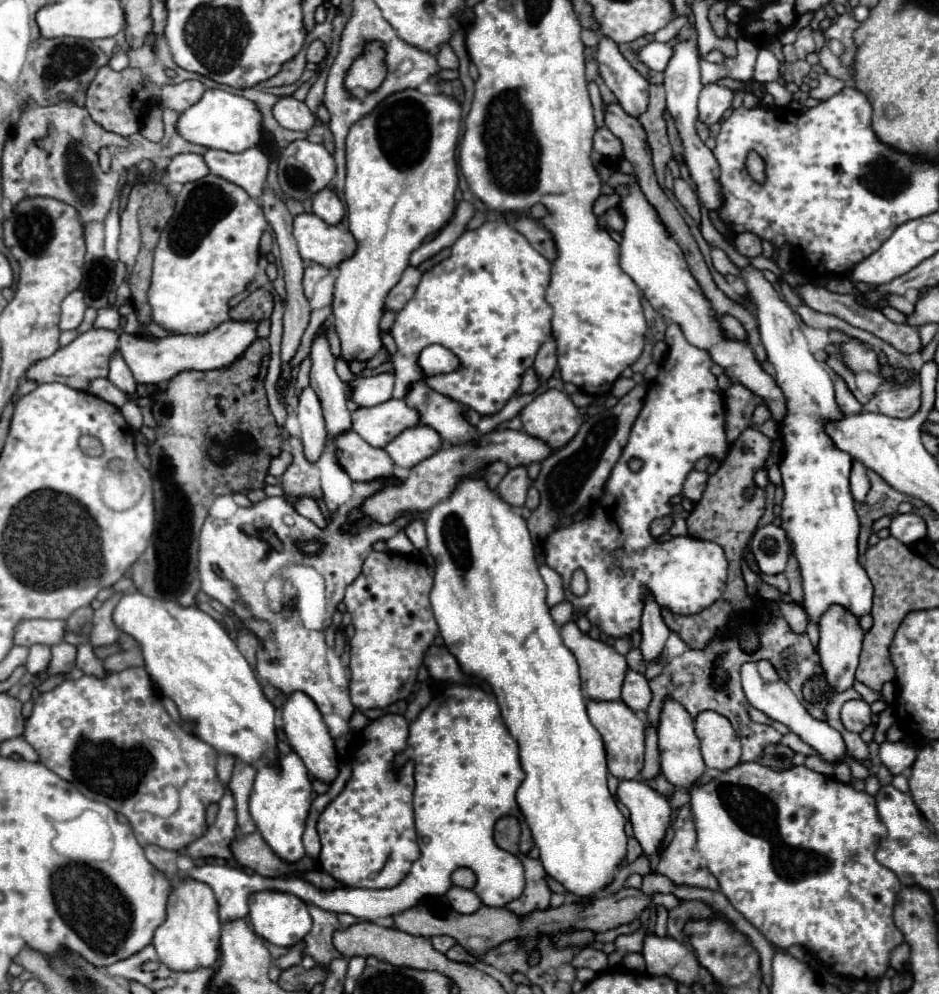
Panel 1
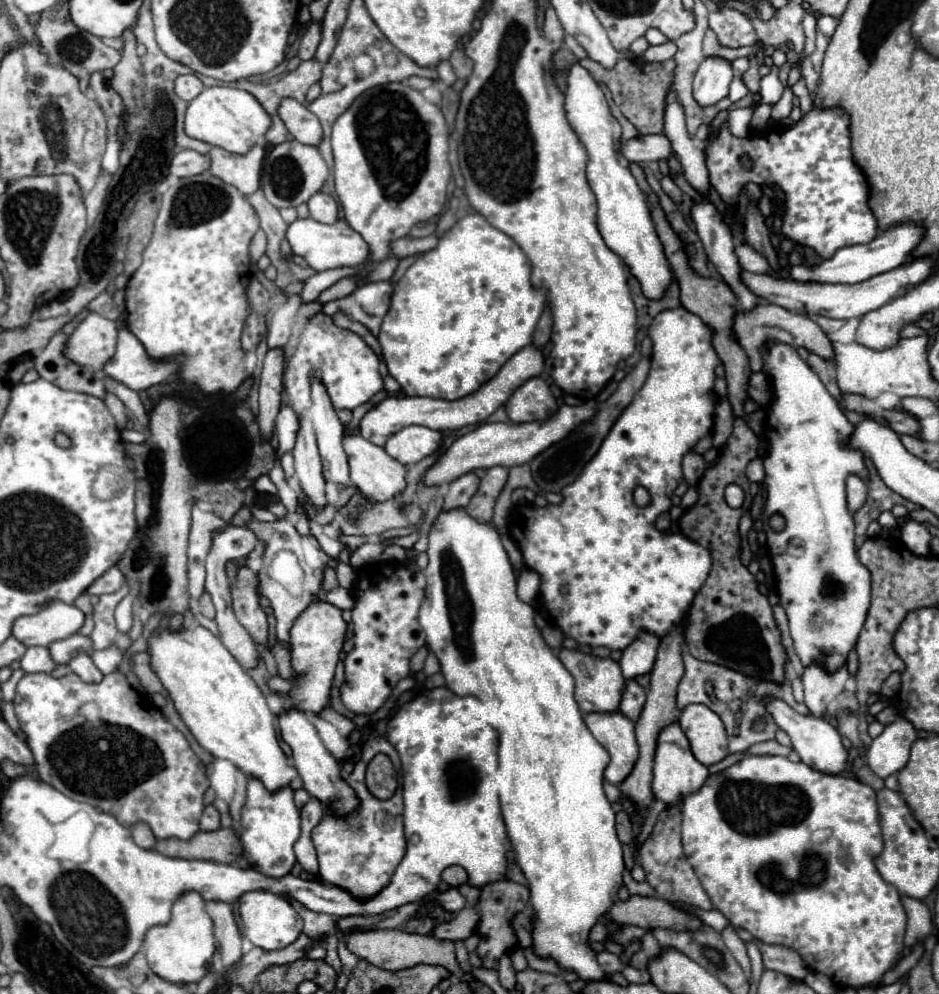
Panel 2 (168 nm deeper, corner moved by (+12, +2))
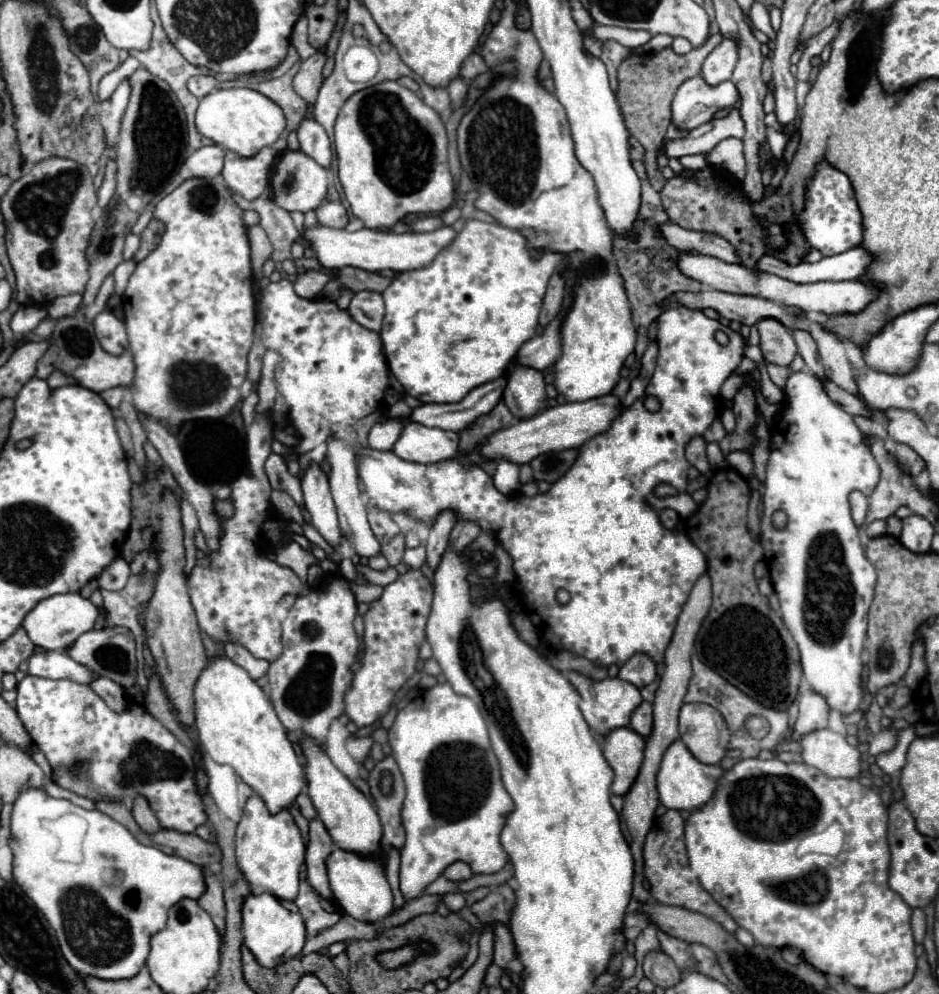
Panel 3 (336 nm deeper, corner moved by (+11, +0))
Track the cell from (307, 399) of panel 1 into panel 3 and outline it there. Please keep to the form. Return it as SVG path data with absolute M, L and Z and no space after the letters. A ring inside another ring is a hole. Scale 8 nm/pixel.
M311 465L301 479L301 487L305 495L305 507L311 513L311 525L335 551L339 551L343 545L343 533L339 529L327 475L321 471L319 465Z

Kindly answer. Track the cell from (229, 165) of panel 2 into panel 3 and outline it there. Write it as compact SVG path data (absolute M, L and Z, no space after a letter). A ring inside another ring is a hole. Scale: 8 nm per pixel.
M271 147L261 149L257 155L249 159L229 153L225 155L225 167L221 175L231 191L253 201L271 187L269 179L273 163L275 163L275 153Z

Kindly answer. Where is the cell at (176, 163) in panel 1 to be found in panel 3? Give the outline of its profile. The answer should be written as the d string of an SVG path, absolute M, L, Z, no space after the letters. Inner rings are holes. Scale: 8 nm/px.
M209 145L209 147L201 147L197 149L187 161L187 169L191 171L193 177L205 177L205 179L213 179L221 173L223 169L223 157L225 157L225 149L221 145Z

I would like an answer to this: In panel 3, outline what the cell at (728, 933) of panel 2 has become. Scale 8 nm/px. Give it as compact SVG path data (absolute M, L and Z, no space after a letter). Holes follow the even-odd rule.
M667 811L663 817L657 819L655 827L651 829L651 833L647 835L645 841L645 849L643 849L643 857L645 857L645 877L651 883L651 897L663 905L677 905L677 907L685 907L689 911L697 911L703 913L711 919L715 919L717 923L721 923L727 931L735 933L737 925L735 921L729 917L729 913L699 885L697 877L691 873L689 869L689 861L687 861L687 853L685 853L685 835L683 835L683 817L679 811Z

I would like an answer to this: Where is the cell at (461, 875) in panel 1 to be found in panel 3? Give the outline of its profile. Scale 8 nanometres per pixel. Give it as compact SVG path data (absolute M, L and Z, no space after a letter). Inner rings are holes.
M455 861L455 863L451 863L451 865L443 871L443 875L445 875L447 879L451 879L451 881L465 881L465 879L469 879L469 877L473 875L473 871L471 871L471 867L469 867L467 863Z

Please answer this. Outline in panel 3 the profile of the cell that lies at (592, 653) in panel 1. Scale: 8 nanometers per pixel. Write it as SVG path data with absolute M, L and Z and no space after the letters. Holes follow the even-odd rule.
M575 671L565 673L565 677L575 687L575 691L579 693L579 697L583 701L583 703L579 703L581 713L583 713L587 725L597 733L597 737L605 737L613 729L627 727L629 721L631 721L631 713L643 701L639 689L635 685L627 683L627 681L621 681L619 677L615 677L615 679L603 679L603 681L591 681L591 679L575 673Z

